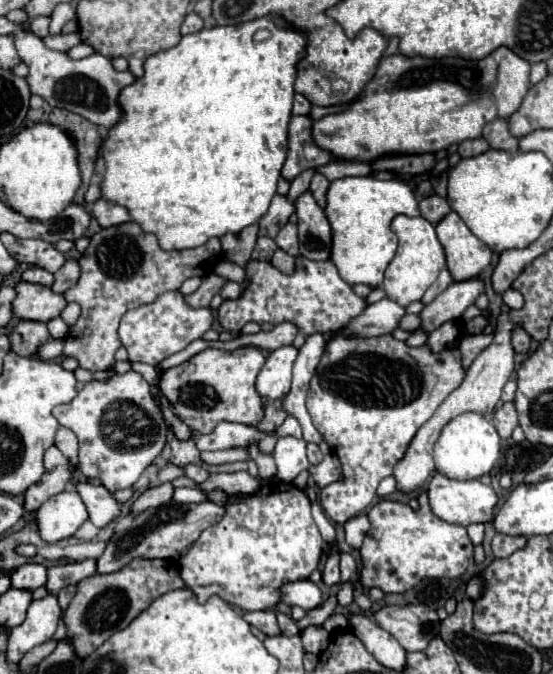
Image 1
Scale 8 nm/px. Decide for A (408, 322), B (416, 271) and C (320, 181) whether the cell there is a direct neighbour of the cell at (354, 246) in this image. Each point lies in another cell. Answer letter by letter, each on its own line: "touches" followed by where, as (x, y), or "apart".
A: apart
B: touches (397, 241)
C: touches (326, 195)

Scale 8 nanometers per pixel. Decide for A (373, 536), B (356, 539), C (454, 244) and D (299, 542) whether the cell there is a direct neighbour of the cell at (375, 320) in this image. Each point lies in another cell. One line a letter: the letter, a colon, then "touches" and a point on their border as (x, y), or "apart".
A: apart
B: apart
C: apart
D: apart

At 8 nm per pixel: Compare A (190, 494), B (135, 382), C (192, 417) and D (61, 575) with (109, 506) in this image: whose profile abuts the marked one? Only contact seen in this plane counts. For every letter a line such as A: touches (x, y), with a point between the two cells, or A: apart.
A: apart
B: touches (107, 488)
C: apart
D: apart

